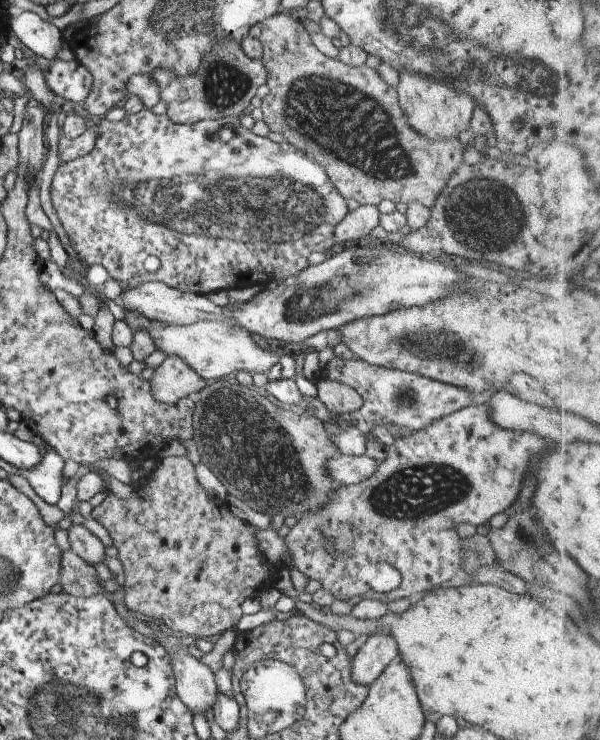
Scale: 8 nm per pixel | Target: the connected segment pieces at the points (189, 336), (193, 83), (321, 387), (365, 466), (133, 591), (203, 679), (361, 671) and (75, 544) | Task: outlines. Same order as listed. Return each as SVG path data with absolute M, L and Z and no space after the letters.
M131 310L125 312L123 320L131 326L132 330L146 331L153 338L156 349L162 351L166 357L183 358L186 364L206 382L224 379L238 371L248 371L250 374L266 373L277 366L280 358L276 355L278 352L259 347L250 337L250 333L236 320L200 321L191 325L163 325Z
M229 39L220 40L212 48L210 54L206 54L202 58L198 70L190 75L176 76L176 72L172 68L157 68L153 70L152 76L160 89L160 98L165 100L168 118L181 125L195 123L202 119L220 120L230 118L230 116L239 116L251 109L250 100L254 98L260 85L267 82L267 70L262 61L246 56L241 44Z
M323 378L315 385L318 391L317 398L330 413L349 418L350 414L363 407L363 398L351 386L331 380L323 380Z
M339 454L334 459L327 460L328 474L334 482L343 485L355 485L370 478L377 469L379 462L366 456Z
M173 456L166 457L163 460L158 460L156 467L151 472L150 478L146 485L133 486L135 489L129 499L121 499L118 494L110 494L102 501L100 505L94 507L90 518L100 522L106 530L108 530L113 546L118 550L118 559L123 564L124 576L122 580L124 589L124 602L127 610L132 612L140 612L148 618L160 620L164 622L170 630L180 632L184 636L194 636L199 638L210 638L216 634L223 634L228 629L235 629L243 613L240 605L246 598L254 598L265 589L269 588L276 578L276 566L262 554L258 548L258 543L253 536L254 529L258 529L234 516L228 509L226 502L222 498L217 498L214 494L208 494L203 487L200 486L195 477L194 465L188 457Z
M178 650L171 659L178 698L193 714L203 714L208 708L212 709L219 692L210 668L182 650Z
M391 634L370 635L352 659L351 679L356 684L369 688L383 670L398 658L398 654L396 641Z
M73 524L72 528L68 530L68 538L71 544L70 550L76 553L81 559L84 559L88 564L96 566L96 564L100 564L104 560L106 556L106 552L104 551L105 546L84 525Z

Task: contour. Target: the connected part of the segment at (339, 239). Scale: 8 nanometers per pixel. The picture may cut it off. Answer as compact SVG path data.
M360 205L348 211L346 216L334 227L333 239L342 246L348 240L361 240L370 237L370 232L379 225L377 205Z

